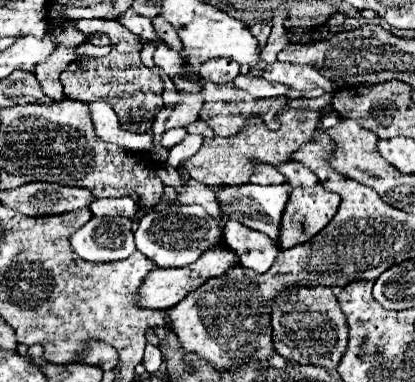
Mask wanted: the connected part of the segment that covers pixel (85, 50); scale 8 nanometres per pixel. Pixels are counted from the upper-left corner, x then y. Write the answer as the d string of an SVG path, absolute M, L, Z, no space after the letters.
M82 42L82 44L76 46L76 56L78 56L78 58L82 58L82 56L104 56L104 54L108 54L112 48L112 44L94 46L94 44L90 44L90 42Z

